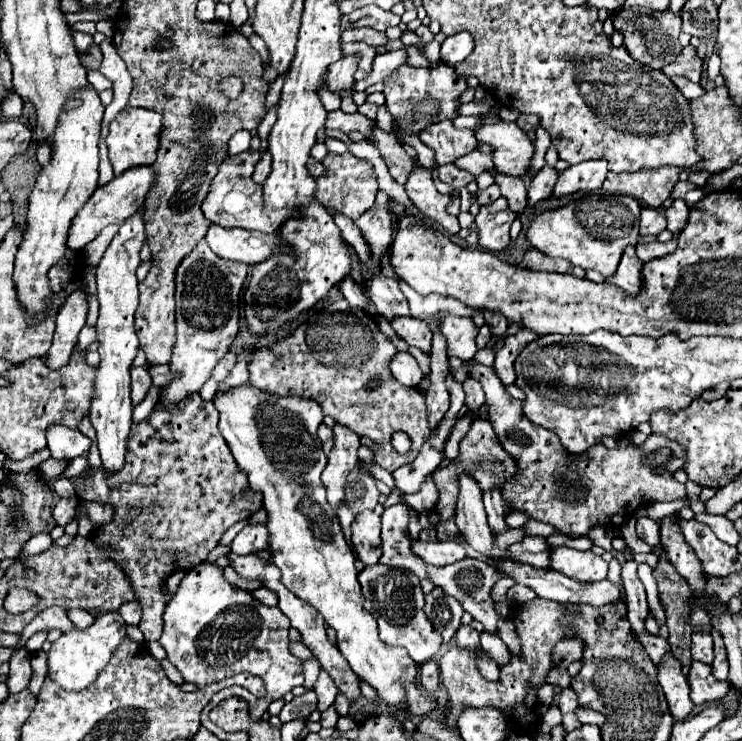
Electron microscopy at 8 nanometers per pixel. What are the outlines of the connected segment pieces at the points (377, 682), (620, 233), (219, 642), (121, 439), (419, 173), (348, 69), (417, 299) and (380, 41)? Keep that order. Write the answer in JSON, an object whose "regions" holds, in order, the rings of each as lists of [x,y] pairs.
{"regions":[[[[255,385],[219,391],[213,403],[221,415],[219,431],[239,469],[247,475],[249,487],[263,493],[263,505],[269,515],[271,561],[281,569],[283,585],[325,617],[327,625],[337,631],[339,651],[351,669],[367,681],[385,703],[399,707],[407,701],[411,715],[429,715],[437,707],[437,701],[417,687],[415,661],[407,657],[405,649],[379,639],[375,617],[363,607],[365,597],[357,581],[355,555],[343,539],[339,517],[331,513],[321,483],[327,457],[317,439],[317,427],[323,421],[319,405],[299,397],[273,395]]],[[[583,195],[567,205],[537,215],[527,227],[527,241],[547,257],[567,259],[571,265],[595,269],[603,277],[615,273],[619,257],[627,245],[639,239],[639,211],[641,205],[633,197],[623,195]]],[[[201,563],[193,567],[179,583],[177,593],[169,601],[163,613],[163,635],[159,639],[161,647],[167,651],[167,659],[177,667],[183,681],[197,685],[197,689],[205,689],[207,685],[221,681],[225,677],[237,675],[241,671],[249,671],[259,675],[267,685],[265,705],[275,699],[281,699],[289,693],[295,685],[303,683],[301,659],[297,659],[289,651],[289,619],[281,613],[279,607],[267,607],[251,597],[249,591],[235,589],[223,579],[223,571],[217,569],[213,563]]],[[[143,211],[129,217],[119,233],[113,237],[111,245],[101,257],[97,267],[97,297],[99,297],[99,319],[97,319],[97,339],[99,339],[99,355],[101,363],[95,377],[95,397],[91,401],[89,419],[97,433],[97,447],[101,453],[101,469],[105,475],[113,475],[123,469],[127,455],[127,441],[131,431],[131,397],[129,397],[129,369],[139,351],[139,339],[135,335],[133,315],[139,305],[139,282],[135,277],[135,269],[139,267],[139,251],[145,241],[143,229]]],[[[413,157],[413,169],[409,171],[407,183],[405,183],[405,191],[409,195],[409,199],[413,201],[413,205],[419,207],[419,211],[423,215],[427,215],[429,219],[437,221],[443,229],[447,229],[451,235],[455,235],[461,227],[457,217],[447,213],[449,203],[453,201],[451,195],[443,195],[437,191],[431,171],[427,167],[423,167],[417,157]]],[[[343,57],[329,65],[327,75],[325,75],[325,89],[331,93],[341,95],[341,91],[353,93],[355,85],[355,71],[357,71],[357,57]]],[[[401,283],[399,287],[401,287],[403,295],[407,297],[409,309],[413,317],[422,313],[437,314],[438,312],[447,312],[454,315],[470,317],[472,316],[472,311],[476,311],[453,298],[445,298],[437,294],[422,296],[412,287],[409,287],[407,283]]],[[[345,29],[341,33],[341,39],[347,43],[347,41],[363,41],[371,47],[377,47],[377,45],[385,45],[387,43],[387,35],[381,33],[381,31],[375,31],[375,29]]]]}

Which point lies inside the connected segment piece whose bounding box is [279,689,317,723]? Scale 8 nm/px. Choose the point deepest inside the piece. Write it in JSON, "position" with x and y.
{"position":[303,706]}

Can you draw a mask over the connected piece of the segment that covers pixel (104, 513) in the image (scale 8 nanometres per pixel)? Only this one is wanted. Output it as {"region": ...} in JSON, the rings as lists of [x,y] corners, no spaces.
{"region":[[[85,503],[83,505],[87,509],[87,515],[91,517],[91,521],[95,521],[95,525],[105,525],[113,519],[115,515],[115,507],[113,505],[101,505],[101,503]]]}

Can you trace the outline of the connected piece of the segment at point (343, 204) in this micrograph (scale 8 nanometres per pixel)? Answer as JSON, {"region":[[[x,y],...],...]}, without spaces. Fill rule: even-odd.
{"region":[[[329,153],[321,163],[325,165],[327,171],[323,177],[317,179],[317,197],[319,201],[323,201],[323,205],[329,207],[329,211],[345,213],[355,221],[361,213],[373,207],[377,193],[377,175],[369,161],[359,159],[351,153],[343,153],[343,155]]]}

